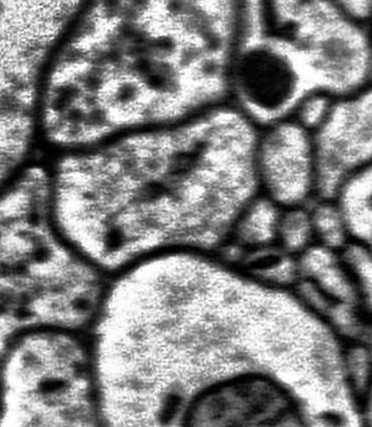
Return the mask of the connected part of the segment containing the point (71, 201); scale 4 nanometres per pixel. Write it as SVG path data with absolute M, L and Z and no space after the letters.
M213 108L184 124L172 128L146 128L130 132L108 143L104 148L94 149L92 152L69 152L57 162L55 166L55 185L51 214L55 219L56 229L62 239L72 246L87 262L93 263L98 271L117 270L124 272L146 258L166 252L213 252L217 245L229 234L229 229L238 225L239 219L245 213L246 206L258 197L259 191L259 133L258 127L250 122L240 110L230 108Z

